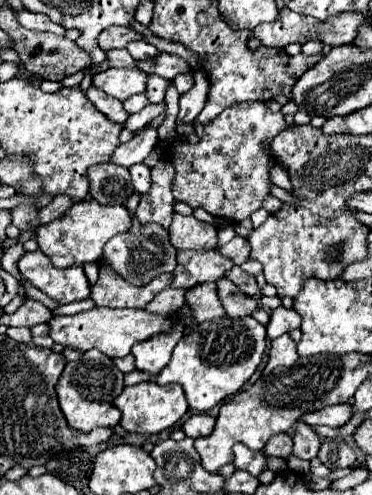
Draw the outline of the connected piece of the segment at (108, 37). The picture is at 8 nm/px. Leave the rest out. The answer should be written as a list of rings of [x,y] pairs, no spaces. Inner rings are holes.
[[[109,26],[109,30],[103,30],[99,34],[97,42],[99,42],[99,48],[103,52],[107,52],[107,50],[113,50],[113,48],[125,48],[129,42],[139,42],[143,38],[145,38],[143,34],[139,34],[131,28],[125,30],[123,26]]]

